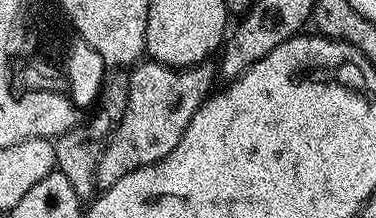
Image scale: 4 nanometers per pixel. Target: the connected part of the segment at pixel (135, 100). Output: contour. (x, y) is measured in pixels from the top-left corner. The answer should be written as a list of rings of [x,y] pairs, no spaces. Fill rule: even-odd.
[[[150,58],[136,63],[129,72],[129,102],[125,114],[99,159],[95,175],[98,187],[113,186],[125,178],[125,174],[133,174],[133,170],[165,158],[165,154],[181,142],[193,114],[197,114],[204,100],[211,95],[214,80],[217,80],[217,68],[211,62],[190,68],[169,68]]]

